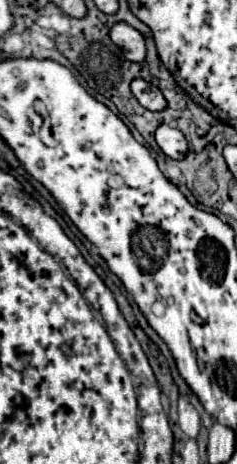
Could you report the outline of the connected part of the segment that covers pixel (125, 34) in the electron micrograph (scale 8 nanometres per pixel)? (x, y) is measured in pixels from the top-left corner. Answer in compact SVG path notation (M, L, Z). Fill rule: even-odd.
M115 23L109 37L123 51L125 59L129 59L129 61L143 61L145 59L143 35L137 29L133 29L131 25Z

